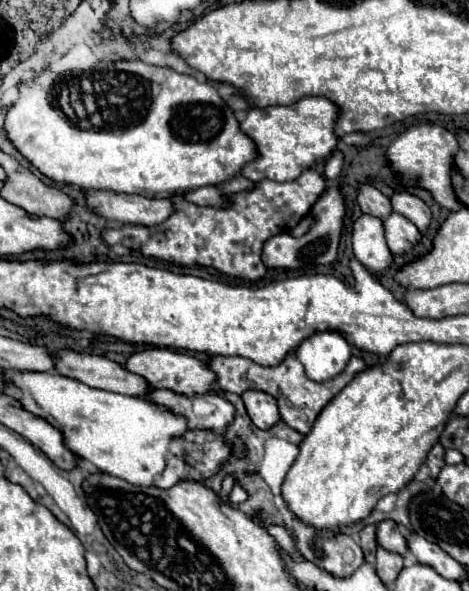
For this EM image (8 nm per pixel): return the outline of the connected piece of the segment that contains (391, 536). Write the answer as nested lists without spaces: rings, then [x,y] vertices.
[[[384,520],[378,524],[378,532],[376,532],[376,540],[382,548],[390,550],[390,552],[396,552],[400,556],[406,554],[408,550],[408,542],[406,538],[402,536],[402,532],[398,530],[398,524],[392,522],[392,520]]]

